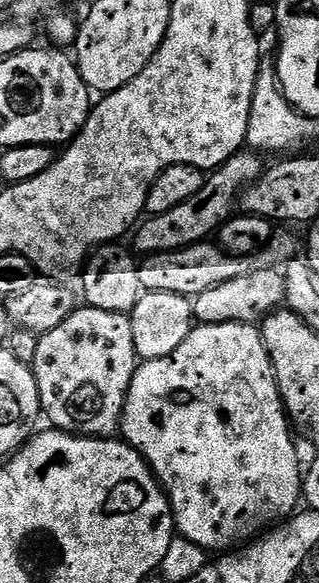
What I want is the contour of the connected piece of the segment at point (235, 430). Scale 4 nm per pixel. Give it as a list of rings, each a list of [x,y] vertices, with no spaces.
[[[202,322],[200,325],[194,326],[187,341],[183,341],[183,345],[179,345],[179,349],[175,349],[175,353],[171,353],[167,357],[144,360],[138,366],[135,377],[129,386],[119,431],[124,442],[141,452],[141,456],[146,459],[154,475],[157,476],[161,490],[169,499],[169,507],[173,510],[173,526],[176,534],[182,539],[199,545],[206,553],[225,553],[230,549],[240,548],[250,541],[256,540],[258,536],[268,532],[274,525],[288,520],[298,510],[299,504],[302,502],[303,463],[301,467],[300,461],[297,460],[297,447],[293,444],[294,432],[291,430],[291,420],[277,388],[277,378],[273,372],[271,357],[267,353],[260,330],[253,323]]]

